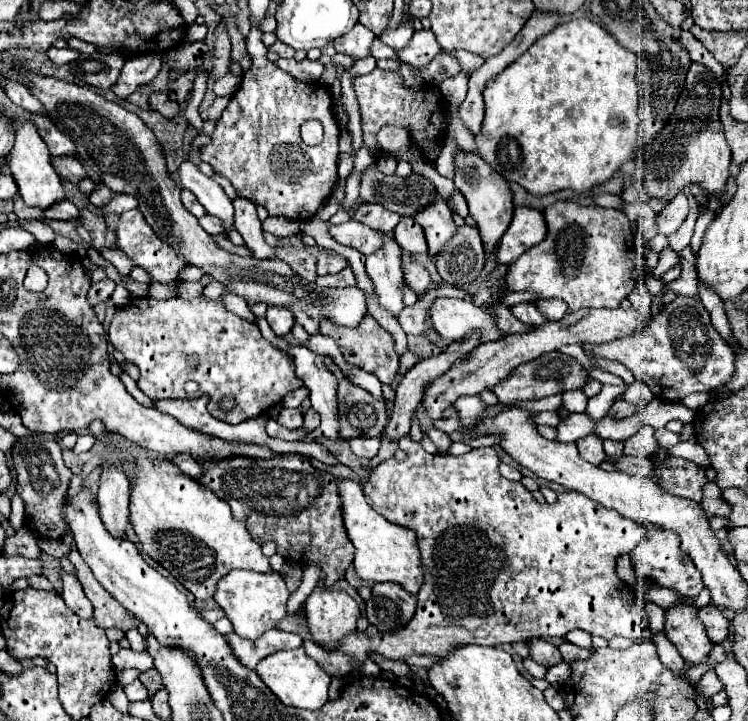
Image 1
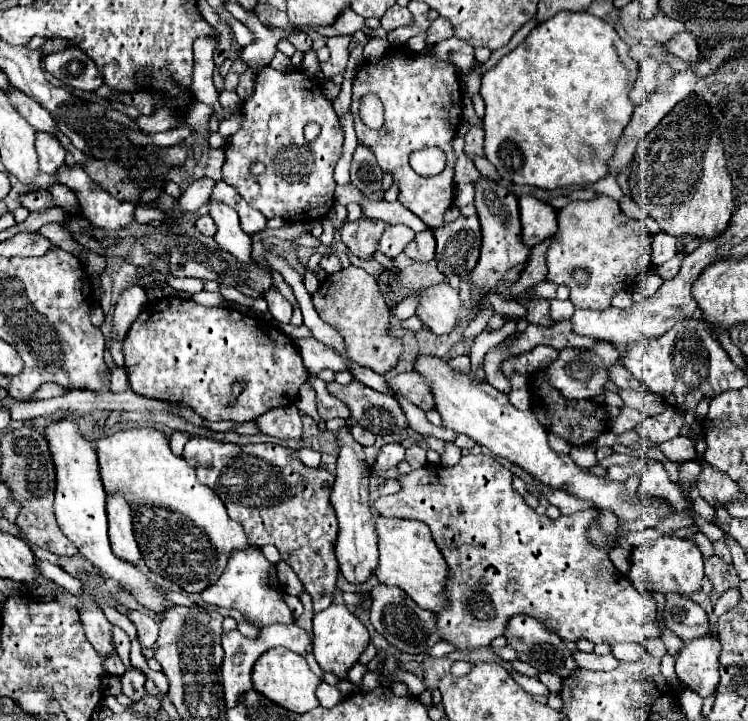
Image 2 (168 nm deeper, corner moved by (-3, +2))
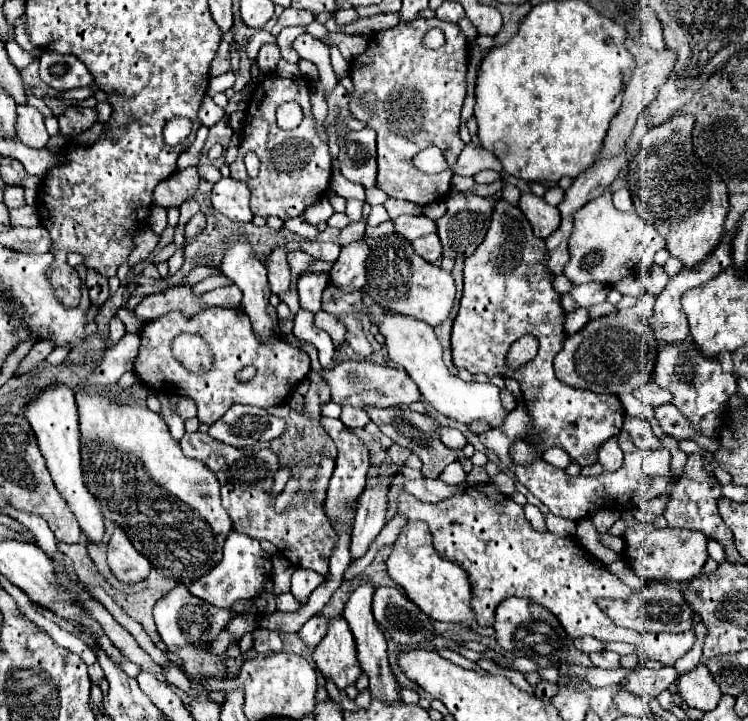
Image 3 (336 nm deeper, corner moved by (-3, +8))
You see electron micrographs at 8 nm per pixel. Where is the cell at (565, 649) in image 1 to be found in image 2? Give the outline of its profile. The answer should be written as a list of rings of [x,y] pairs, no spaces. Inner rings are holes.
[[[576,652],[574,654],[574,660],[580,668],[586,668],[586,670],[612,670],[616,668],[616,664],[620,664],[612,654],[608,656],[598,656],[598,654],[584,654],[584,652]]]

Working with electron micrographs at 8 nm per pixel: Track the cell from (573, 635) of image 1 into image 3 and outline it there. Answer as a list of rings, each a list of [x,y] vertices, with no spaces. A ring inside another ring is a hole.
[[[584,636],[584,638],[576,638],[576,640],[574,640],[574,646],[576,646],[578,650],[590,654],[590,652],[602,650],[602,648],[604,648],[604,642],[600,642],[600,640],[592,638],[592,636]]]

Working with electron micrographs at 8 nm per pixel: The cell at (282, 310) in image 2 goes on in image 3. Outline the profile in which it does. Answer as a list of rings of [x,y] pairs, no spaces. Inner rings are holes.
[[[274,250],[264,264],[268,268],[270,290],[276,296],[286,294],[288,288],[290,288],[290,266],[288,266],[288,260],[286,260],[284,250]]]

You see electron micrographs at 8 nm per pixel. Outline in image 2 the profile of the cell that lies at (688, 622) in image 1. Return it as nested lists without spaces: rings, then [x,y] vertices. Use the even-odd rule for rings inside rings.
[[[704,636],[682,644],[684,648],[676,658],[678,680],[692,692],[696,692],[700,698],[714,696],[720,682],[718,674],[720,642],[716,640],[716,636]]]

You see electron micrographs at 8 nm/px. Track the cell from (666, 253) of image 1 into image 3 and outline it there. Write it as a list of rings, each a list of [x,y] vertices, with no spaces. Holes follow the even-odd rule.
[[[644,290],[634,308],[622,310],[618,316],[612,318],[590,320],[578,334],[568,336],[564,348],[554,358],[556,378],[572,388],[616,396],[632,392],[648,382],[658,350],[658,342],[652,334],[652,328],[648,326],[654,300],[656,296]]]

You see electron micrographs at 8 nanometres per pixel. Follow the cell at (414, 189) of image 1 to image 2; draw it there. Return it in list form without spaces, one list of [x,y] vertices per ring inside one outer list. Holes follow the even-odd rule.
[[[358,144],[352,154],[352,166],[350,166],[350,178],[352,184],[364,194],[372,194],[382,188],[382,168],[376,164],[376,158],[372,156],[370,148],[364,148],[364,144]]]

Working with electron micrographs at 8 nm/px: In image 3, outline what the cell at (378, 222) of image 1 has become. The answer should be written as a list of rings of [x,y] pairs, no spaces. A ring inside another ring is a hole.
[[[364,238],[342,246],[342,252],[330,272],[332,282],[342,290],[358,290],[366,284],[366,258],[370,254],[370,246]]]

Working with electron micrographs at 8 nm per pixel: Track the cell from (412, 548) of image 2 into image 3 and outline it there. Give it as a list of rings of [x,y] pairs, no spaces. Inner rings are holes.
[[[422,520],[406,522],[396,542],[392,544],[392,554],[388,556],[386,568],[390,578],[430,618],[438,622],[468,622],[468,626],[472,626],[472,630],[478,632],[480,636],[494,636],[492,628],[478,628],[476,622],[472,622],[472,608],[470,608],[472,592],[468,586],[468,576],[464,574],[462,568],[458,568],[454,562],[448,562],[434,550],[432,536],[426,522]]]

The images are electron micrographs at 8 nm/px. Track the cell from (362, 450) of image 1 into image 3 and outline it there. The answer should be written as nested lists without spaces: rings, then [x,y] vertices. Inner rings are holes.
[[[344,406],[344,408],[342,408],[340,420],[342,420],[344,426],[350,428],[350,430],[354,430],[354,428],[364,428],[364,426],[370,422],[368,414],[366,414],[362,408],[352,408],[352,406]]]

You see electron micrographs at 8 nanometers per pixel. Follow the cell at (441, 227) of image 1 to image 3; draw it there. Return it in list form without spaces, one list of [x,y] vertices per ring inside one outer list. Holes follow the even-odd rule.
[[[416,18],[416,22],[410,22],[408,26],[398,24],[394,28],[382,30],[370,38],[368,50],[352,60],[350,76],[354,82],[354,90],[350,94],[350,112],[354,118],[366,122],[366,126],[376,130],[376,136],[378,136],[376,186],[380,190],[384,190],[388,196],[408,200],[418,206],[428,206],[450,194],[452,176],[454,176],[452,166],[456,164],[456,158],[460,156],[460,150],[464,148],[464,142],[458,136],[458,126],[460,126],[460,108],[462,108],[462,102],[466,96],[466,70],[468,70],[468,44],[466,44],[466,38],[460,34],[458,24],[440,22],[436,18],[430,18],[430,20]],[[436,26],[440,26],[440,30],[444,32],[446,44],[438,50],[432,50],[422,44],[422,38],[428,30],[432,30]],[[366,90],[370,90],[378,96],[378,106],[374,112],[368,112],[360,102],[360,96]],[[430,144],[442,148],[442,152],[448,160],[448,168],[440,174],[424,174],[412,166],[412,156]]]

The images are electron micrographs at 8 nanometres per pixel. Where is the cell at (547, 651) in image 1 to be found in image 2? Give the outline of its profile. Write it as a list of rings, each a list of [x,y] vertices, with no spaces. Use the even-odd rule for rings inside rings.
[[[512,616],[512,620],[508,622],[508,628],[504,630],[504,636],[508,640],[508,646],[516,650],[518,660],[534,666],[538,672],[552,672],[560,678],[568,678],[578,668],[564,640],[556,636],[552,630],[544,628],[544,624],[540,624],[540,620],[532,616]]]

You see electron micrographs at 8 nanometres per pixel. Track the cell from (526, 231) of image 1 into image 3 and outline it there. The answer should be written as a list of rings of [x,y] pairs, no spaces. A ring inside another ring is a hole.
[[[522,194],[518,206],[524,212],[526,220],[532,224],[534,236],[538,236],[538,238],[548,238],[548,234],[552,234],[560,226],[560,212],[558,212],[558,208],[550,206],[540,196]]]

